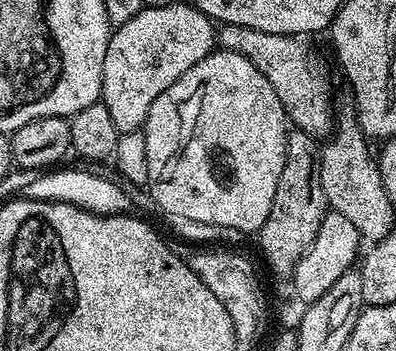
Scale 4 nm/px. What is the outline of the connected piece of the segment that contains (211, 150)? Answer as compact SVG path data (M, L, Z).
M226 50L211 51L197 66L189 66L149 106L141 131L145 138L145 158L149 160L146 187L151 188L151 196L164 217L177 214L213 226L231 226L244 234L258 233L265 218L269 218L273 194L285 166L289 121L277 90L269 86L269 78L249 58Z

